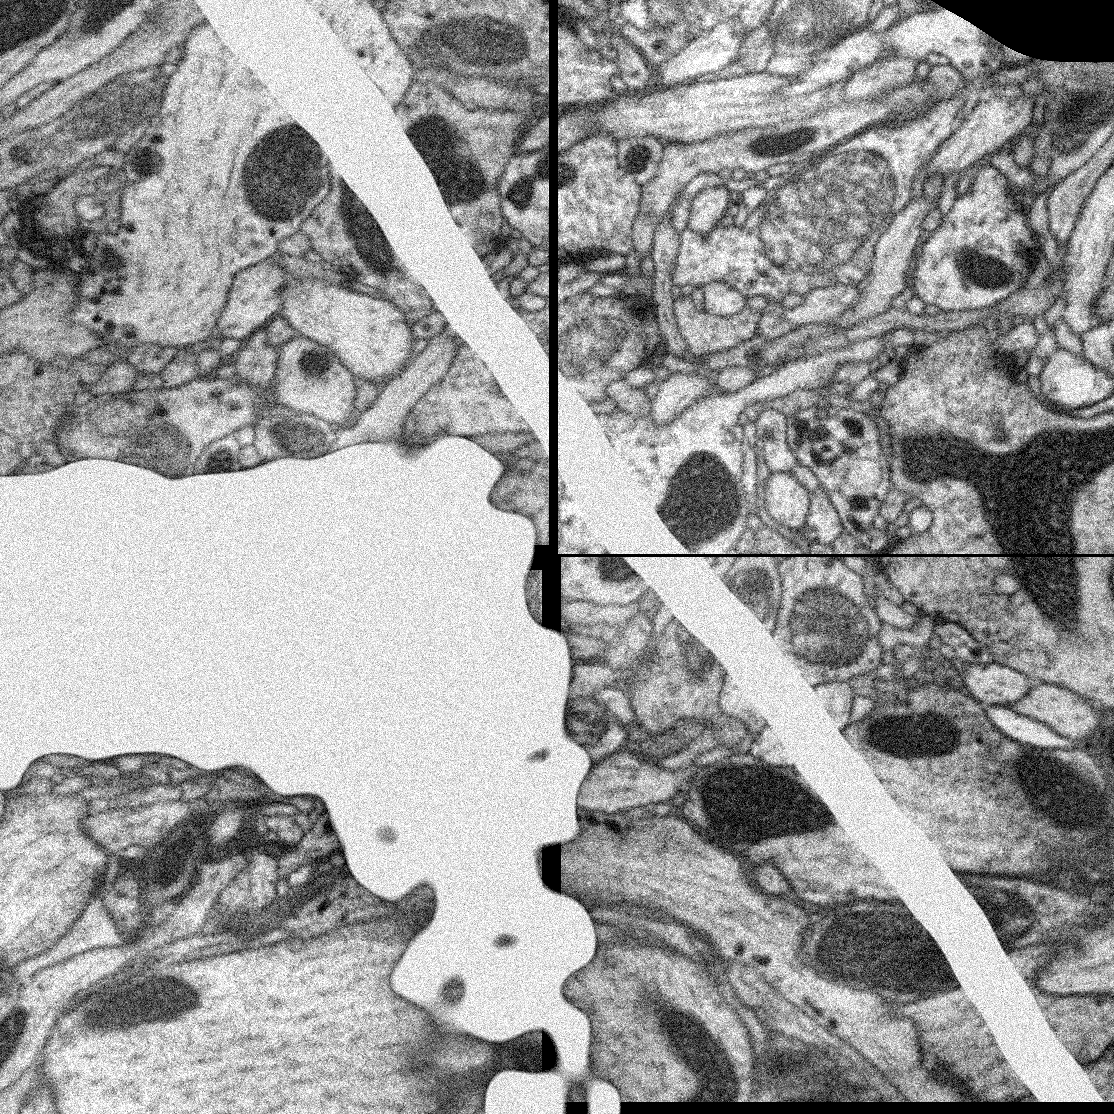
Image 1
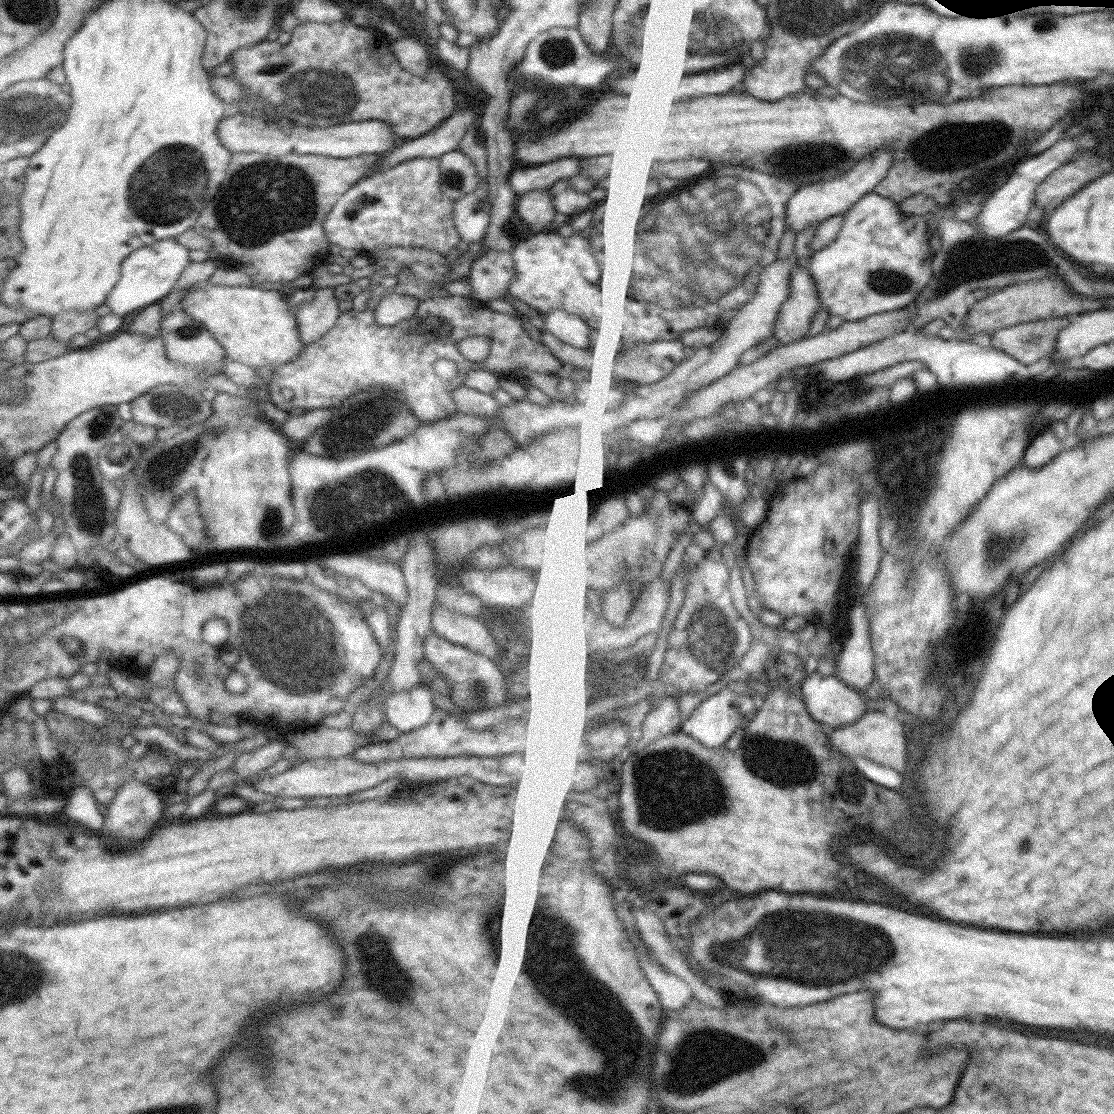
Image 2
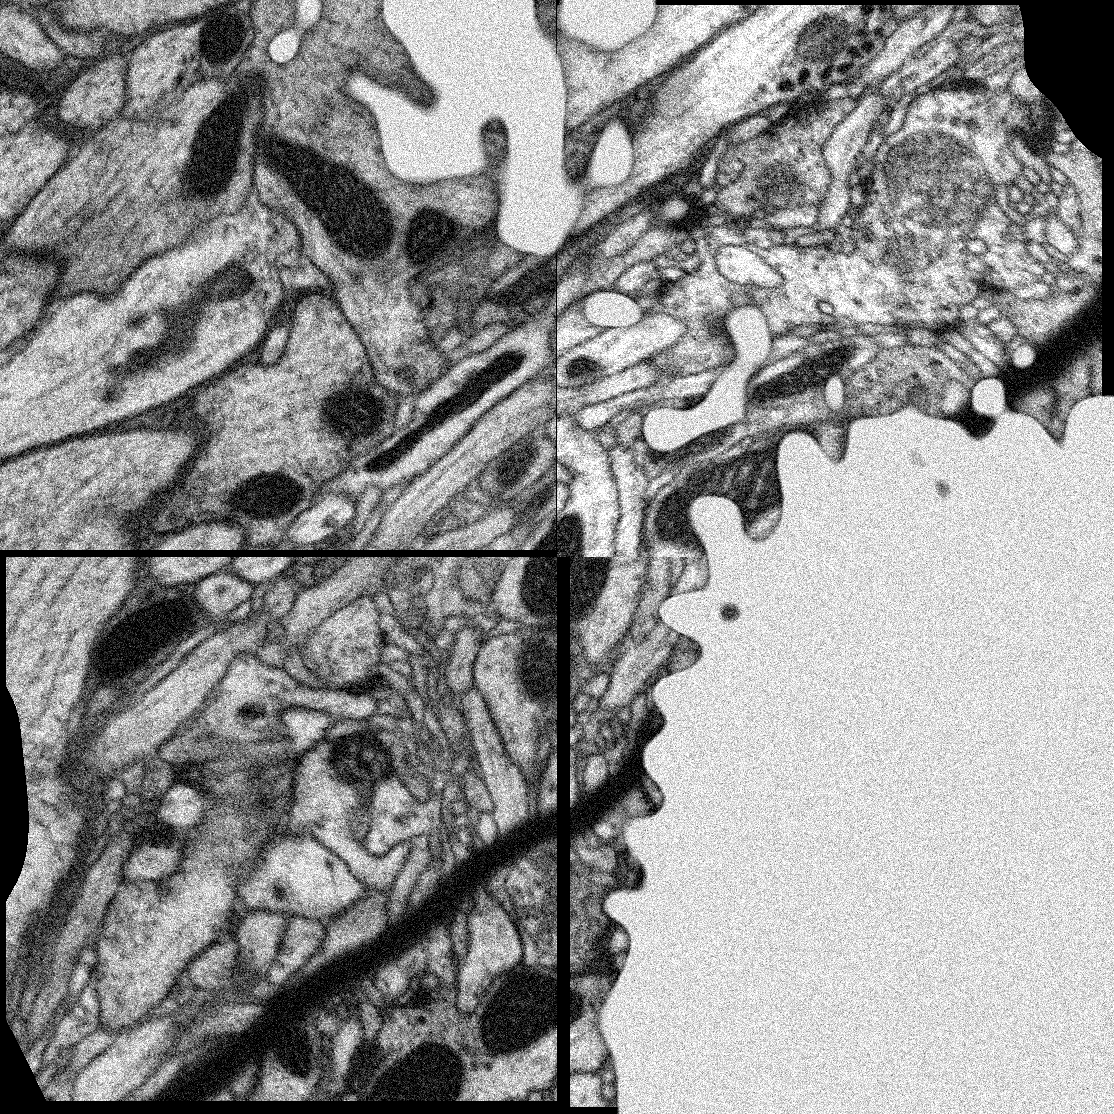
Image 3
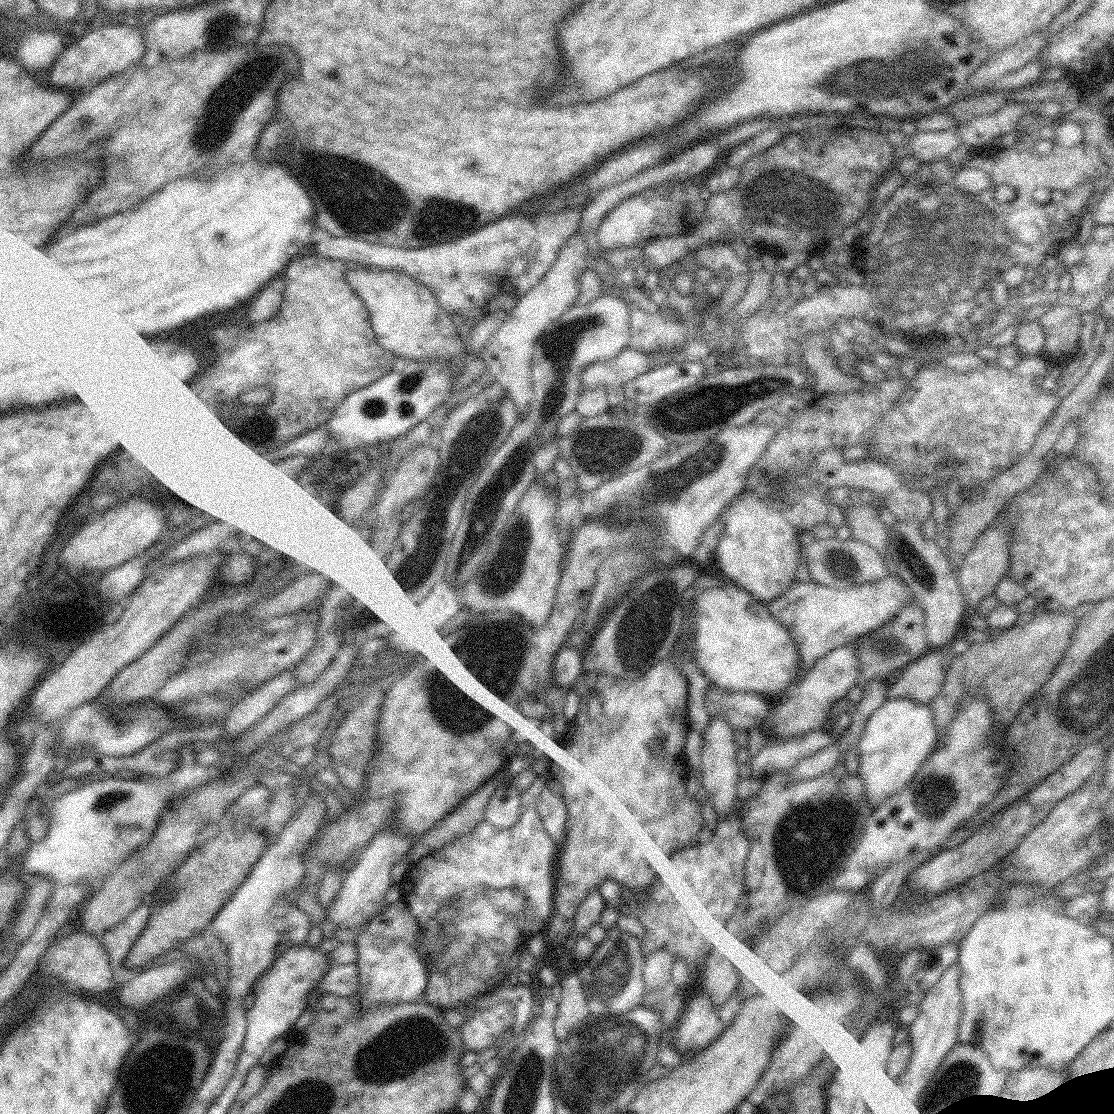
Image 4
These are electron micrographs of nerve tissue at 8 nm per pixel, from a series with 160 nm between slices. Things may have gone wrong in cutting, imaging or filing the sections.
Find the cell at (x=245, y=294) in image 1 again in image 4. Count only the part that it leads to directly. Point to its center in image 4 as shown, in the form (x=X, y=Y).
(x=895, y=740)

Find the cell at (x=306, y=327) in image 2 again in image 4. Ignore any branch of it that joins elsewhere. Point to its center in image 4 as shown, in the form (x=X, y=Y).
(x=719, y=773)

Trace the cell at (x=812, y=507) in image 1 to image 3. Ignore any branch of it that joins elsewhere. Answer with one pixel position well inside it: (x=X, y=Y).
(x=508, y=789)

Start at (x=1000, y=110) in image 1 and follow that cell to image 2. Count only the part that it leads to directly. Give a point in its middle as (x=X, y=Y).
(x=833, y=197)

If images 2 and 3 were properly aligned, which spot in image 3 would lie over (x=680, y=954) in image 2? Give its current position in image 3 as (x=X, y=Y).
(x=258, y=259)

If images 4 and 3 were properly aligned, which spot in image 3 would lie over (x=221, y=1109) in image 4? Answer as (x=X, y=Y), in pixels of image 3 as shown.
(x=361, y=1065)

